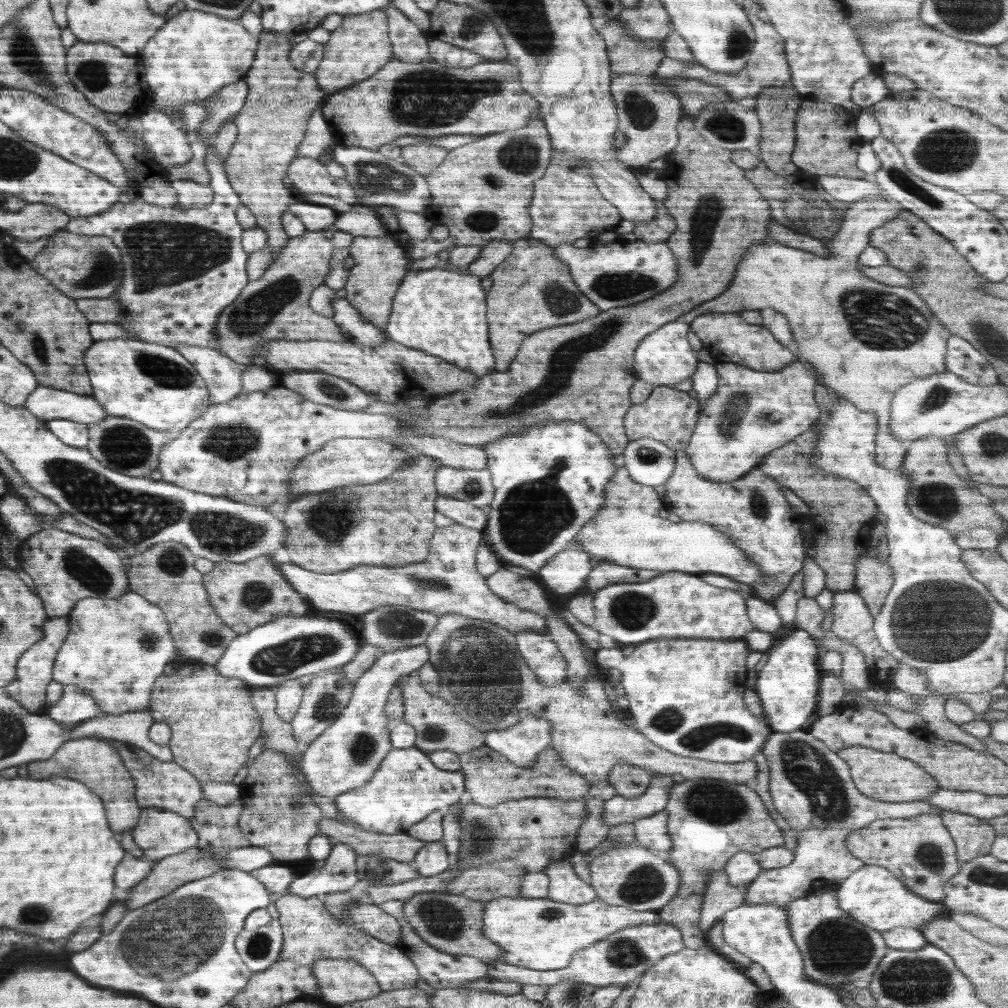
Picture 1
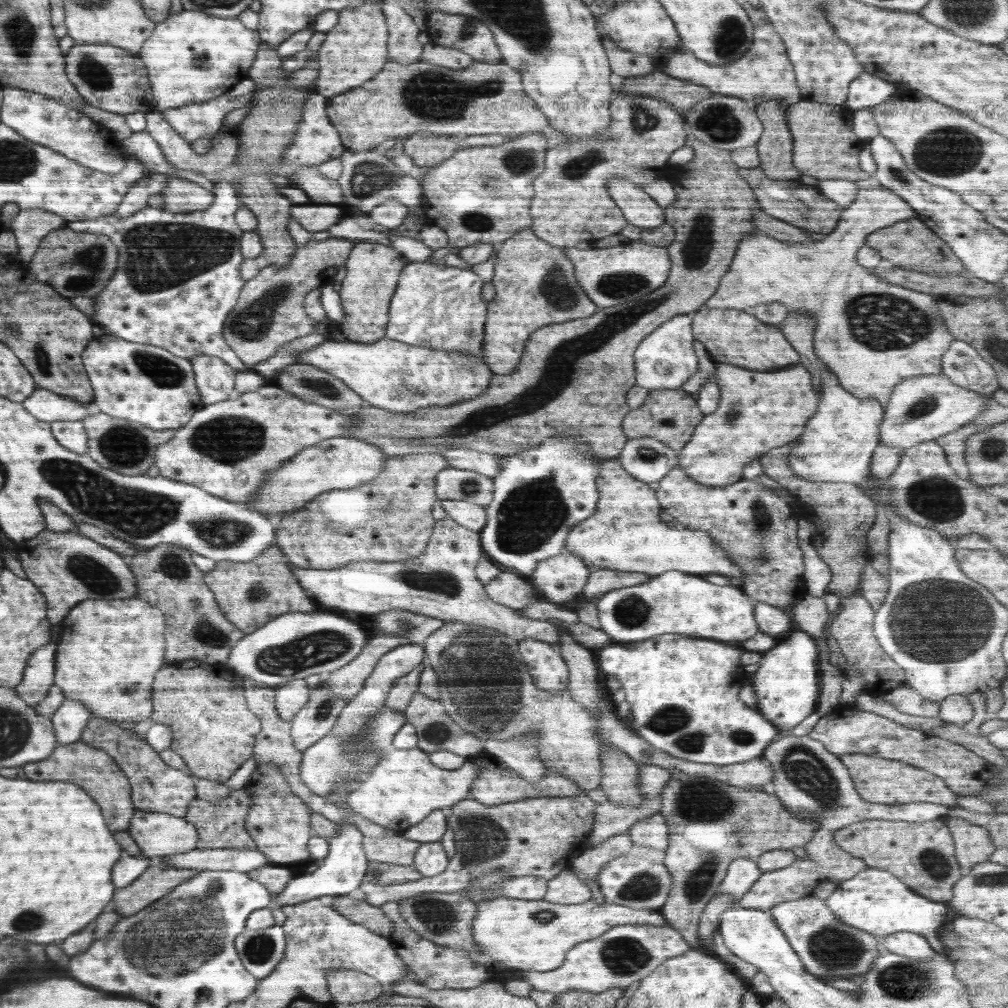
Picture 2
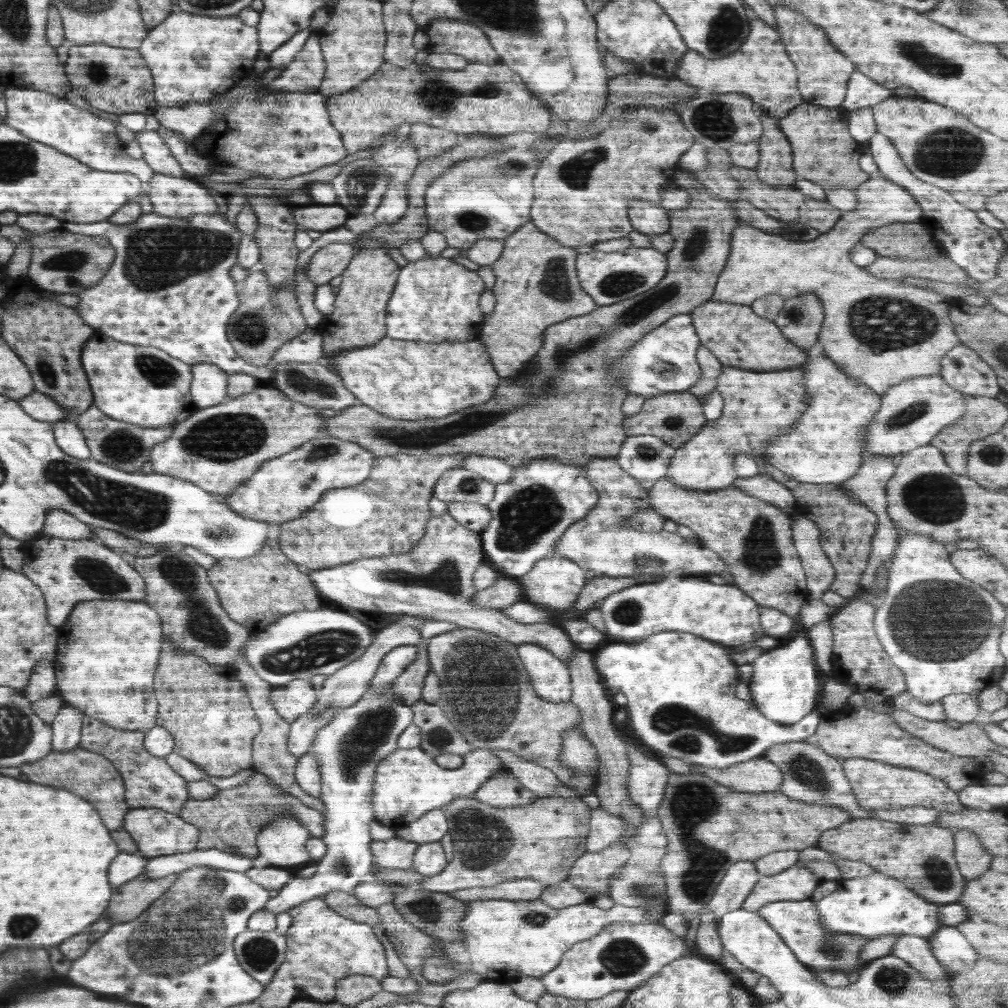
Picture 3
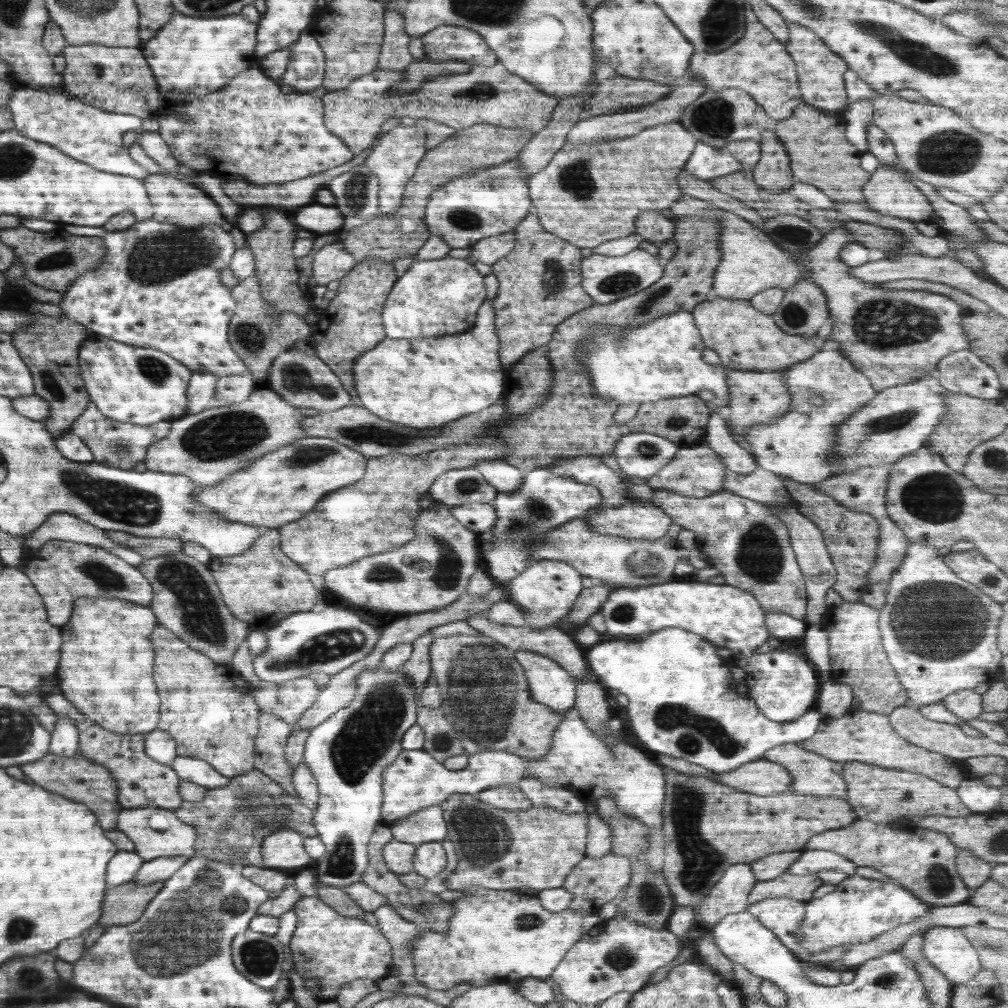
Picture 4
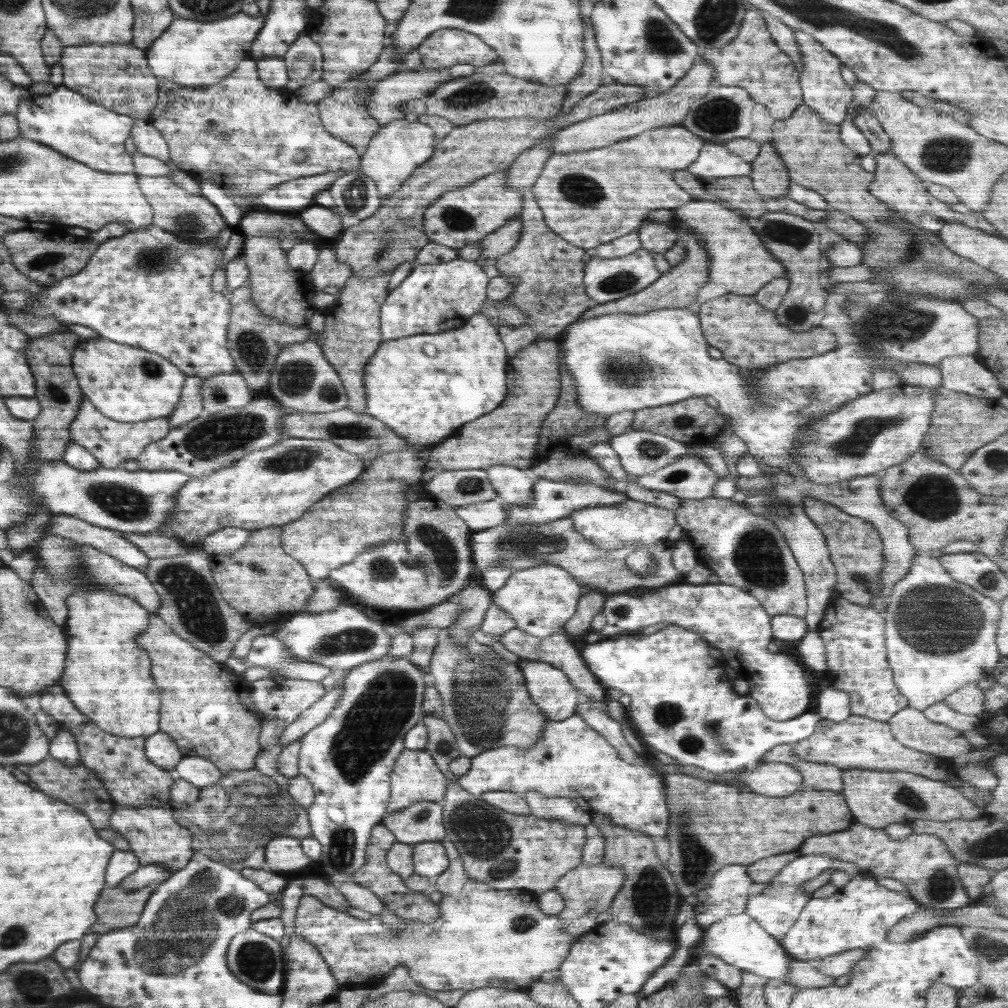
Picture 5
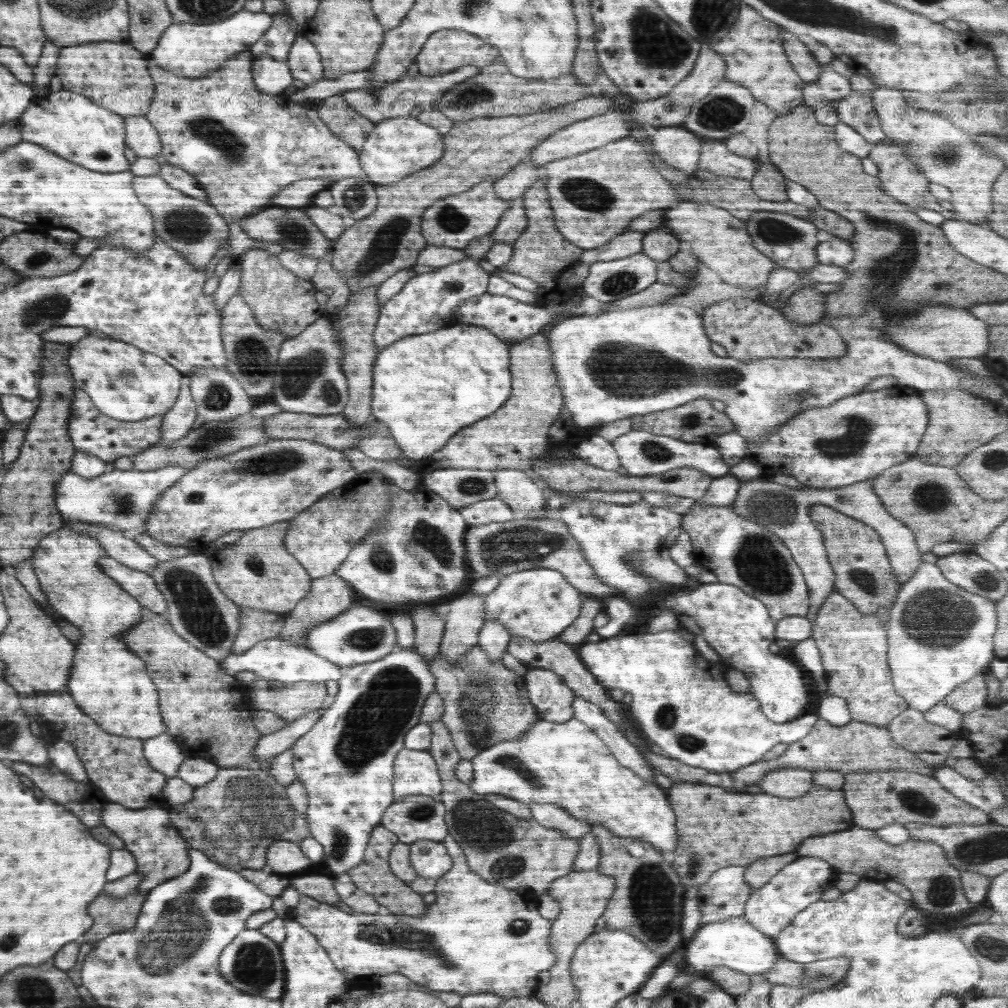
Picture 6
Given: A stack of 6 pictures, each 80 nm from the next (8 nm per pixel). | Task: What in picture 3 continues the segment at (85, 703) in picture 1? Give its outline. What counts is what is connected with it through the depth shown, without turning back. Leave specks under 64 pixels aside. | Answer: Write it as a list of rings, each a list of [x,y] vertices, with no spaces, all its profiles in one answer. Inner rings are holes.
[[[67,704],[58,711],[54,720],[49,724],[53,726],[53,747],[55,751],[72,750],[79,745],[81,739],[84,714],[80,710]]]

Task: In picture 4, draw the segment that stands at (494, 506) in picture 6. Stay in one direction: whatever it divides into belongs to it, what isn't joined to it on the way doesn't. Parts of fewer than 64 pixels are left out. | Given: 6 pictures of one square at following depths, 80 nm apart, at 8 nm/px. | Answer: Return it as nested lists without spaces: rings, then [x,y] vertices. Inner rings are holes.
[[[472,503],[449,509],[460,524],[477,534],[490,531],[497,519],[493,503]]]

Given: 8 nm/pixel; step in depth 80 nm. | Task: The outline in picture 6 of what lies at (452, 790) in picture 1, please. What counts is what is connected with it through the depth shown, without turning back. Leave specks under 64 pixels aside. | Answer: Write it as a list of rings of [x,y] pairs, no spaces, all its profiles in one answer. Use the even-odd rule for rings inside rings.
[[[572,717],[568,722],[558,724],[555,722],[545,721],[538,719],[532,726],[531,729],[523,734],[520,738],[512,738],[494,744],[494,746],[488,746],[482,752],[479,752],[472,760],[472,767],[474,772],[474,778],[470,782],[470,790],[473,790],[476,794],[487,795],[487,794],[503,794],[504,797],[512,797],[518,799],[520,802],[524,802],[530,806],[532,803],[544,804],[552,803],[561,806],[566,809],[574,818],[581,820],[586,823],[590,828],[594,825],[600,825],[607,828],[614,836],[620,838],[638,839],[639,841],[647,842],[652,845],[658,852],[661,851],[673,851],[677,845],[677,834],[676,834],[676,815],[670,806],[667,799],[667,793],[659,787],[657,784],[652,784],[648,780],[642,780],[638,778],[632,769],[621,766],[617,758],[611,753],[611,750],[604,744],[604,741],[591,729],[588,725],[577,718]],[[403,748],[394,761],[393,797],[400,800],[409,794],[420,794],[438,797],[443,788],[434,757],[426,750],[410,750]]]

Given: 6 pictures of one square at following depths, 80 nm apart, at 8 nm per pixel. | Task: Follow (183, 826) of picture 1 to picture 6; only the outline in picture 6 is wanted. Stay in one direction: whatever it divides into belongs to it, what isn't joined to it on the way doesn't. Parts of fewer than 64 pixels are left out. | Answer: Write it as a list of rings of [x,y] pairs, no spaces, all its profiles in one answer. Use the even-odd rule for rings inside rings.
[[[110,802],[105,806],[104,823],[118,838],[124,841],[125,848],[134,856],[137,862],[136,873],[143,876],[136,892],[146,896],[149,890],[157,888],[164,881],[180,877],[190,866],[189,846],[186,839],[178,832],[172,823],[172,812],[158,806],[143,809],[131,809],[118,803]]]

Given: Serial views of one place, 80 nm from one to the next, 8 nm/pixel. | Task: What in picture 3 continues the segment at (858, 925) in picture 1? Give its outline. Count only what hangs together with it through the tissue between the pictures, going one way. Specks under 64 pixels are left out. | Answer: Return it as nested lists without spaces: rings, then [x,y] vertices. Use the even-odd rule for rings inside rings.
[[[810,898],[803,901],[771,902],[757,913],[782,937],[796,958],[811,970],[840,971],[847,974],[862,970],[867,962],[861,957],[861,950],[869,939],[826,932],[818,919],[816,909],[817,902]]]

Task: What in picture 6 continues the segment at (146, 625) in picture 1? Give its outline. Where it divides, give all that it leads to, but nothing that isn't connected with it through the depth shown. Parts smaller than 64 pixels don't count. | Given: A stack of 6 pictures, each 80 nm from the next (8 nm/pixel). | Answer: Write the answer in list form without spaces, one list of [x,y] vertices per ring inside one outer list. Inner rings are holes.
[[[68,525],[41,540],[33,554],[33,571],[52,608],[66,621],[77,626],[85,636],[75,644],[76,656],[66,692],[76,701],[80,710],[90,716],[104,732],[143,741],[168,732],[168,725],[160,711],[160,691],[146,672],[146,664],[121,639],[127,630],[141,621],[142,606],[137,599],[122,590],[114,578],[110,578],[98,567],[102,557],[108,557],[108,554],[93,536],[78,532]]]

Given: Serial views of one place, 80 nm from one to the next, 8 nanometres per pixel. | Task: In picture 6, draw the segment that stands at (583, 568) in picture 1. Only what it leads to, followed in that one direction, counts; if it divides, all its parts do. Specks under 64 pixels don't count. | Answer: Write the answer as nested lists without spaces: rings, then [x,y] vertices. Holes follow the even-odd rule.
[[[549,568],[521,570],[505,577],[502,576],[497,589],[484,597],[485,622],[490,619],[500,621],[501,625],[508,629],[510,639],[522,638],[534,644],[542,644],[542,642],[558,638],[562,631],[576,620],[583,603],[580,593],[558,571]]]

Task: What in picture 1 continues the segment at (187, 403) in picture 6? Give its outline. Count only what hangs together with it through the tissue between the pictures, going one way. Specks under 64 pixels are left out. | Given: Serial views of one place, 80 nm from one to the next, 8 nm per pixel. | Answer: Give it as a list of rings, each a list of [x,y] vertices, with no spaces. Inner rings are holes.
[[[178,343],[175,350],[194,365],[206,383],[211,404],[228,402],[242,393],[242,373],[245,367],[240,363],[203,346]]]

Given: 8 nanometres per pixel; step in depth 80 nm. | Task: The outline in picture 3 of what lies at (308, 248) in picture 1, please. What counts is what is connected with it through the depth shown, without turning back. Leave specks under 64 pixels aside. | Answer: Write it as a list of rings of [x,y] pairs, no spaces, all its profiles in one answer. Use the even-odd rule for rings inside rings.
[[[332,242],[319,248],[305,268],[305,276],[317,286],[329,284],[335,276],[340,276],[356,254],[352,243]],[[262,270],[250,272],[244,280],[237,282],[239,306],[232,313],[226,332],[235,353],[247,363],[259,367],[268,364],[285,342],[296,338],[307,328],[296,300],[296,273],[298,272],[294,271],[294,283],[278,285],[278,288],[272,288],[267,281],[266,272]]]

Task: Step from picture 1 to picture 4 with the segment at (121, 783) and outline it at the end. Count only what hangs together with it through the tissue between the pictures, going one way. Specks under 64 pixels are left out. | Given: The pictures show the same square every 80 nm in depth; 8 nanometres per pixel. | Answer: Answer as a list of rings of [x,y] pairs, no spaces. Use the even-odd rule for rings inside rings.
[[[80,752],[74,756],[63,757],[59,754],[50,753],[48,756],[41,758],[26,765],[19,765],[25,776],[28,776],[34,784],[54,790],[56,794],[62,794],[66,798],[72,798],[84,803],[95,815],[98,822],[105,831],[117,828],[117,818],[123,809],[119,799],[117,782],[114,781],[113,775],[110,774],[104,765],[92,762],[88,757],[82,756]]]

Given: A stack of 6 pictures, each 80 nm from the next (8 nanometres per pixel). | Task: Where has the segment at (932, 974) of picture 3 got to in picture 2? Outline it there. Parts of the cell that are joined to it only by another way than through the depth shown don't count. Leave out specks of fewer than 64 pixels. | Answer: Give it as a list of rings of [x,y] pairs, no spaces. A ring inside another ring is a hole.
[[[900,931],[881,939],[884,950],[913,959],[929,959],[934,950],[923,935]]]

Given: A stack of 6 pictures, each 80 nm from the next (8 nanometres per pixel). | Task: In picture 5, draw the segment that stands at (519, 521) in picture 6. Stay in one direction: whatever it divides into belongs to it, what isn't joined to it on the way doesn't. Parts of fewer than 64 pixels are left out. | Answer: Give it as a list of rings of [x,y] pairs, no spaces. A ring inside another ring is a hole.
[[[560,518],[546,524],[502,523],[494,528],[471,533],[471,549],[475,569],[484,572],[494,565],[510,566],[513,572],[538,566],[553,564],[565,568],[578,584],[588,586],[607,596],[612,592],[630,590],[636,586],[664,586],[676,582],[682,572],[673,565],[673,542],[658,541],[650,546],[627,544],[605,551],[594,541],[584,538],[568,518]]]

